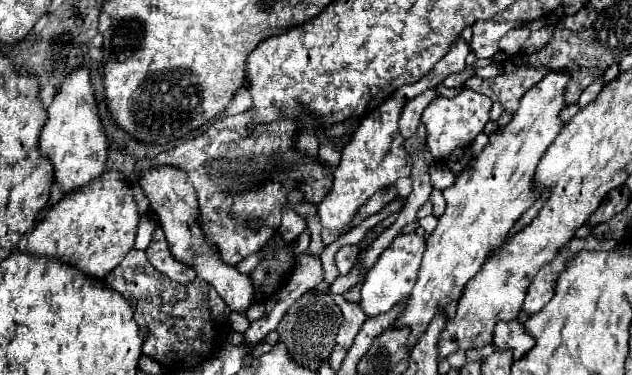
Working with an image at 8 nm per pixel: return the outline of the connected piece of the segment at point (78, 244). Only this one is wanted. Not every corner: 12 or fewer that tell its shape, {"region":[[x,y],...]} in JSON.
{"region":[[120,171],[52,205],[24,251],[102,279],[134,247]]}

